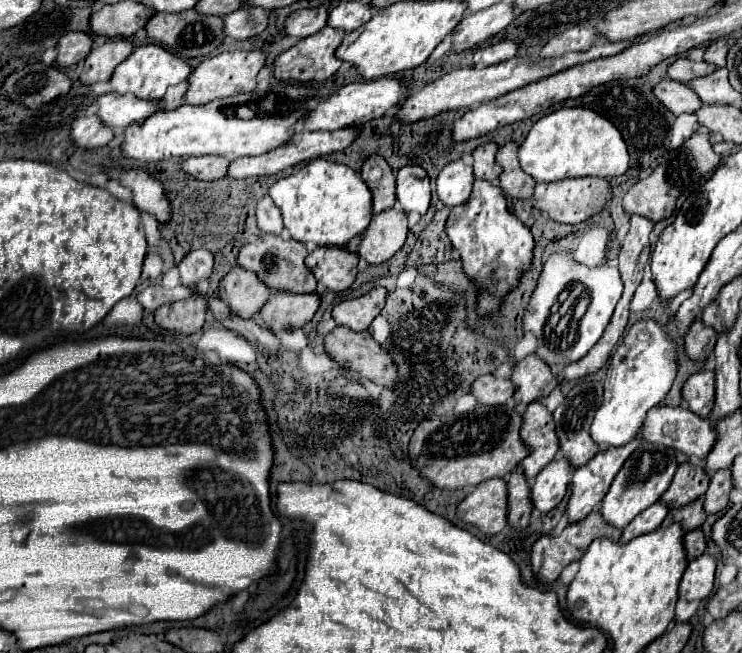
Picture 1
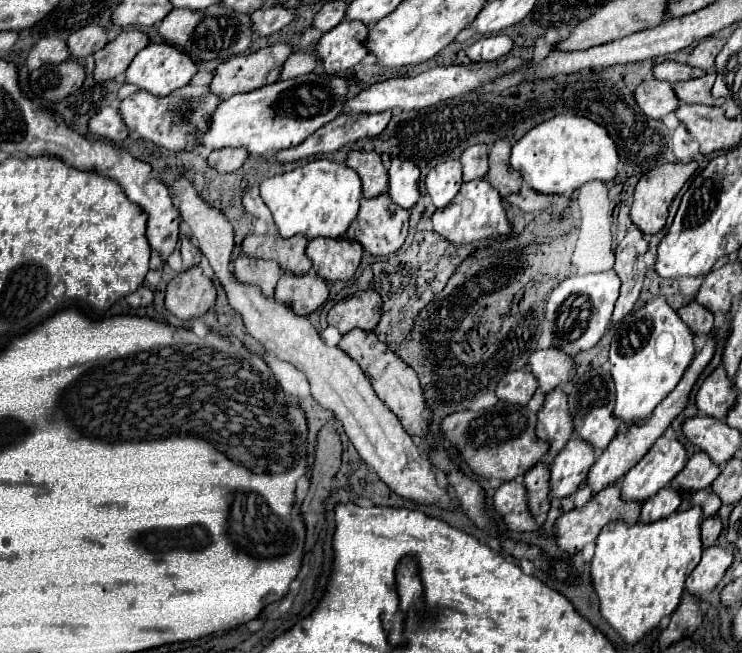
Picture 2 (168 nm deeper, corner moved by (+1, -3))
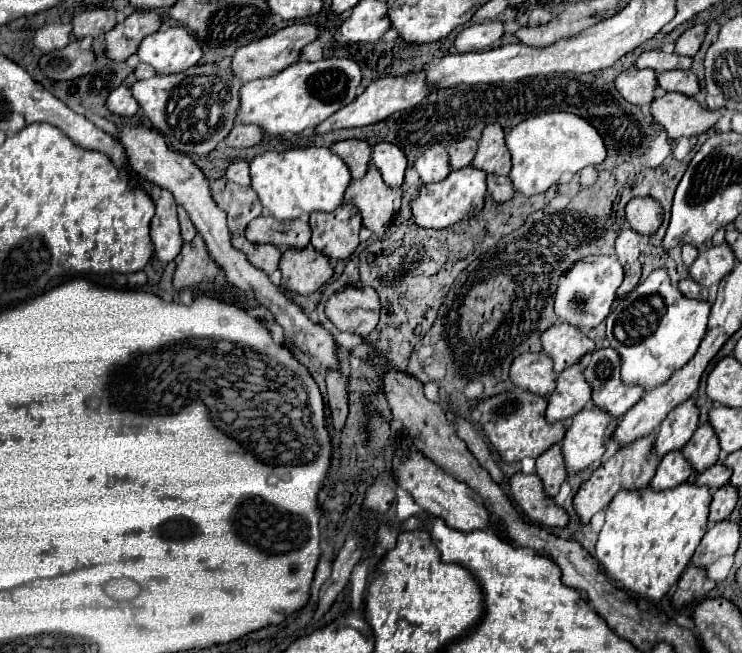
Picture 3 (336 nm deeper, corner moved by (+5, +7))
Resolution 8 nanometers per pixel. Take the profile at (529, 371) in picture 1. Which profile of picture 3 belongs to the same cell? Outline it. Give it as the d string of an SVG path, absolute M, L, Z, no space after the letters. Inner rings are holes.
M568 322L554 324L542 334L542 346L548 356L554 360L554 372L560 374L564 368L576 364L588 352L596 350L594 340L584 336L576 326Z

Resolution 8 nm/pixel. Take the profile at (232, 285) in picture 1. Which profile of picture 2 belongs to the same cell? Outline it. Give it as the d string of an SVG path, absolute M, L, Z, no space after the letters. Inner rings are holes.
M238 256L234 260L234 278L246 286L258 286L266 298L274 294L274 288L282 276L278 262L254 260L248 256Z

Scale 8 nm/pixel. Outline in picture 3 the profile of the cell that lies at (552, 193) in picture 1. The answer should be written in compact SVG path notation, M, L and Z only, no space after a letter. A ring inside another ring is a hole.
M488 174L486 176L486 186L488 192L494 200L498 202L506 202L514 196L514 188L510 188L510 178L508 176L496 176L496 174Z

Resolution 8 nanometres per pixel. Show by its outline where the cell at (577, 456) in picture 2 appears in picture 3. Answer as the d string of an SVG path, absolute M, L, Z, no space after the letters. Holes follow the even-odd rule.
M588 406L586 410L580 410L572 418L566 438L562 440L562 452L568 474L580 472L598 458L602 458L602 454L606 452L606 444L610 442L616 426L618 426L618 418L610 416L608 412L596 406Z

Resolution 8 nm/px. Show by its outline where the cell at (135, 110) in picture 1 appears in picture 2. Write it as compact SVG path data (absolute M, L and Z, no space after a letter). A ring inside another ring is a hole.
M184 86L182 90L174 90L174 94L168 94L166 98L154 98L154 94L140 90L124 98L118 106L118 112L124 124L130 130L136 130L144 140L150 140L168 150L184 150L188 146L194 146L194 142L190 142L186 134L190 134L190 130L198 126L198 122L202 122L202 118L206 118L210 110L214 110L218 100L220 98L214 98L214 94L208 92L208 86Z

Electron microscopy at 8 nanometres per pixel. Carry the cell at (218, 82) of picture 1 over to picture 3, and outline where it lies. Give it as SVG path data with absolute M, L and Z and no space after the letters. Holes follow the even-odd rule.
M290 24L282 30L278 30L276 34L272 36L266 36L262 40L254 40L242 48L236 50L234 54L234 62L232 62L232 70L234 74L242 80L242 82L250 82L250 80L256 80L256 78L268 78L268 76L274 76L278 74L280 70L288 68L290 64L294 64L300 54L302 54L302 48L310 42L314 42L318 38L318 26L314 24Z

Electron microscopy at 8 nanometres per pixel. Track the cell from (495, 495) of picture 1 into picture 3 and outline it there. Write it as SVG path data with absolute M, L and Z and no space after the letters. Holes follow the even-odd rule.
M518 472L510 478L510 488L516 504L532 522L548 528L564 528L568 524L568 512L558 506L554 498L546 496L544 484L538 476Z

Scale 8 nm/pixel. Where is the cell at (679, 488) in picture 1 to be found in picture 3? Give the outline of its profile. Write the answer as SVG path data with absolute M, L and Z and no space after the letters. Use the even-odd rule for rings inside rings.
M708 422L702 424L694 432L694 436L684 444L682 452L690 460L690 464L696 472L702 472L708 466L716 464L718 454L720 454L720 444L718 444L718 436L716 436L714 428Z

